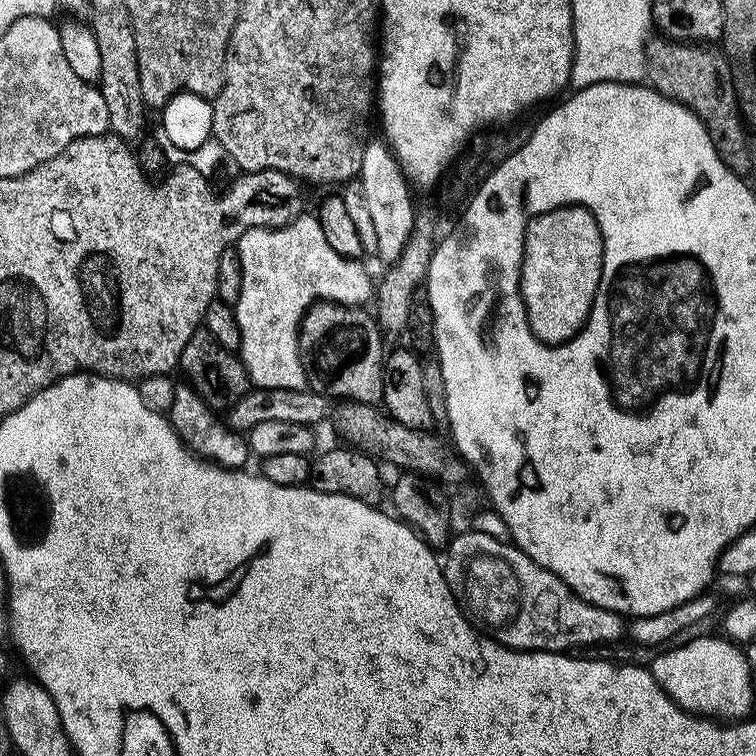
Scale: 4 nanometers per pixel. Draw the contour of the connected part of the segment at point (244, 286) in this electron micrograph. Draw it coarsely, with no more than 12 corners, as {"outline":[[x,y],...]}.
{"outline":[[312,214],[236,241],[238,355],[257,388],[305,387],[300,323],[374,280]]}

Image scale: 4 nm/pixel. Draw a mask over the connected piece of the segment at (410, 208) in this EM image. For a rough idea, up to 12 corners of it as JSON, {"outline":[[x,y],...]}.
{"outline":[[369,139],[358,177],[377,259],[401,256],[416,206],[387,143]]}

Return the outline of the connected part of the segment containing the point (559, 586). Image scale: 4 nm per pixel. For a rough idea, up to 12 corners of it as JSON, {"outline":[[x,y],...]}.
{"outline":[[457,531],[444,577],[518,652],[625,635],[513,543]]}

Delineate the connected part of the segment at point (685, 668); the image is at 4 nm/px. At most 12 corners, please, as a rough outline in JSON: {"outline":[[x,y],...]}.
{"outline":[[700,636],[650,671],[679,708],[721,722],[751,713],[745,649]]}

